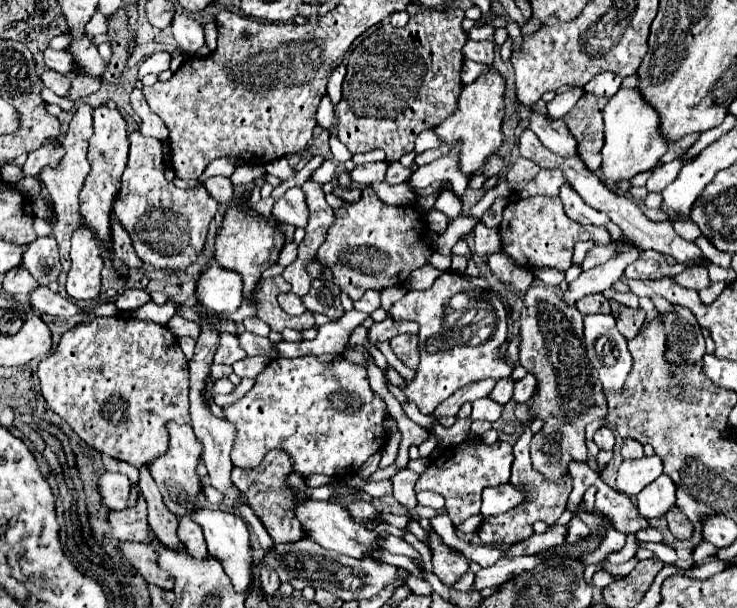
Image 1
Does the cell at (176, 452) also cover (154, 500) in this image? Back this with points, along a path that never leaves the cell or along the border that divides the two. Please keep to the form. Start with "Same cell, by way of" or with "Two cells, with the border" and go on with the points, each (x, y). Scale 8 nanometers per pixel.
Two cells, with the border (148, 466), (151, 477), (155, 480), (156, 486), (163, 496), (165, 505), (178, 518)

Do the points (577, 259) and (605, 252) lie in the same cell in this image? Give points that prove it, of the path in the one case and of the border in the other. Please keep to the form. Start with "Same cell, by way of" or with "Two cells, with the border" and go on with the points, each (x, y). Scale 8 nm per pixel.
Two cells, with the border (582, 265), (585, 257), (587, 256), (587, 253), (591, 249), (593, 249), (593, 247), (595, 247), (596, 244)

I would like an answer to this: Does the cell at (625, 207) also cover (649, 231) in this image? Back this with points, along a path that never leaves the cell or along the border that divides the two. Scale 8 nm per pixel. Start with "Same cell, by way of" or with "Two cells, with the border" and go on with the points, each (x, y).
Same cell, by way of (633, 221)

